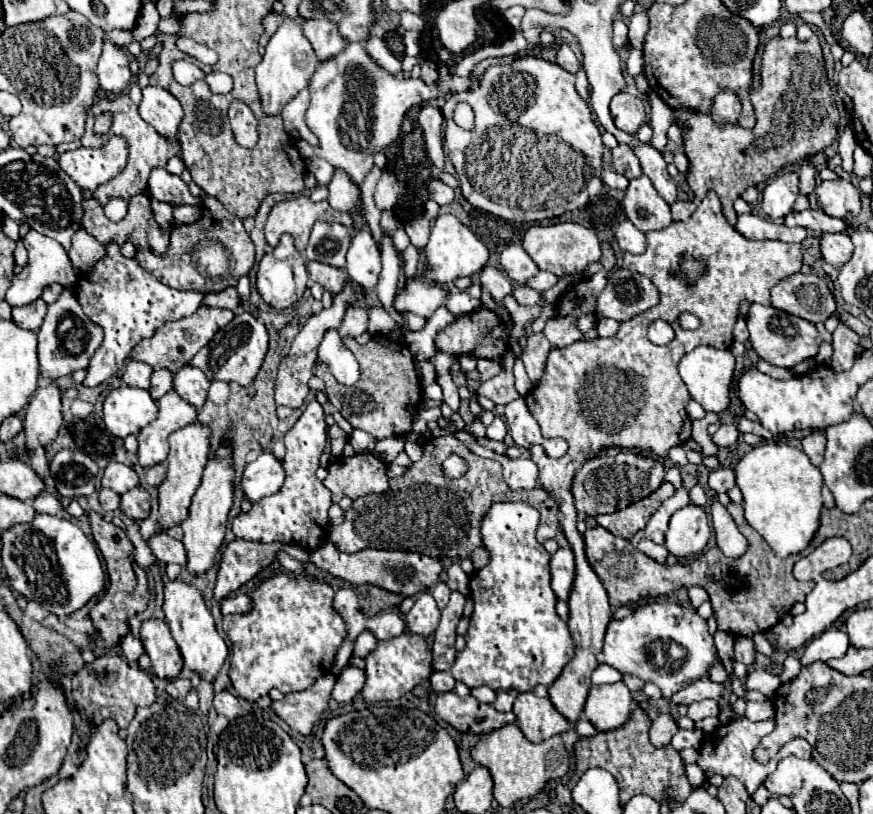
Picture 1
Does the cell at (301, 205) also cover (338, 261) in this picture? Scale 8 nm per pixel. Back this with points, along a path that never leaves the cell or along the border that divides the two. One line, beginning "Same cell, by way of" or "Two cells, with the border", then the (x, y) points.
Two cells, with the border (304, 256), (304, 251), (309, 243), (310, 233), (315, 222), (338, 222), (352, 230)

